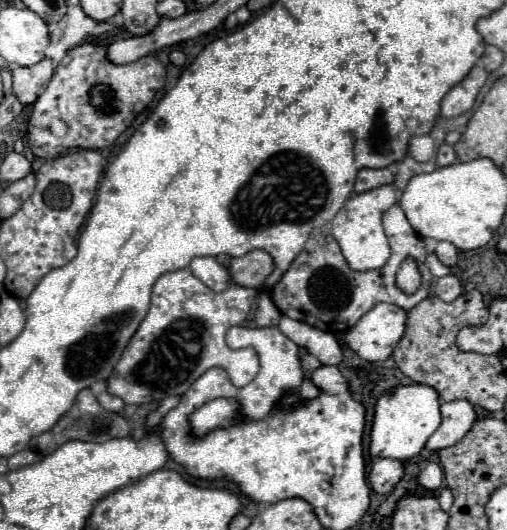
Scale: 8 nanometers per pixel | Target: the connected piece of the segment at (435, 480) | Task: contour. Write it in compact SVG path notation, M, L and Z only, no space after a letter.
M431 462L421 474L419 474L419 484L427 490L439 490L443 486L443 468L437 462Z

